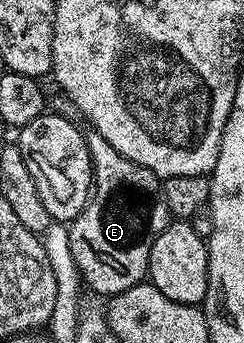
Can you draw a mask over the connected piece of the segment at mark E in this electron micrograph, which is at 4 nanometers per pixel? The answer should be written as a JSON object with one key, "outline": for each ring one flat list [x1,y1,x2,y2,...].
{"outline":[[89,132,86,140,88,142,88,150,90,151,90,159,92,160,92,180,94,182,94,188,92,190,92,196,88,198,88,206,67,226,69,231,70,255,73,256,74,263,77,265,77,271,80,273,83,284,87,288,89,285,96,293,111,295,113,293,121,293,130,287,139,285,147,278,150,247,154,247,154,239,158,239,158,235,162,235,164,228,169,225,170,214,164,202,164,190,162,188,161,178,155,177,146,167,142,167,138,163,126,159,126,155,118,155,118,151,114,151,114,147,110,147,110,143,106,143,106,139,102,139,102,135]]}

